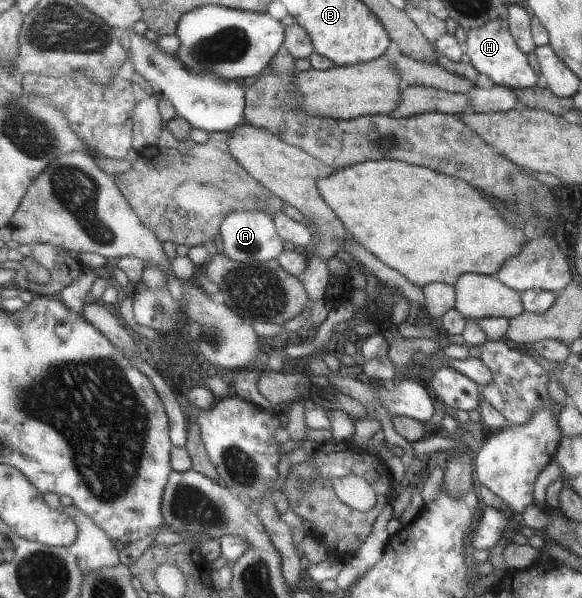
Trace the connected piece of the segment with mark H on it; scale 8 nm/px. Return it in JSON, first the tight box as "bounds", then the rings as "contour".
{"bounds":[465,19,538,88],"contour":[[[493,19],[484,25],[466,30],[465,51],[469,63],[479,74],[485,74],[495,85],[512,88],[529,88],[538,84],[535,70],[527,63],[527,55],[517,49],[509,33],[508,22],[503,19]]]}

